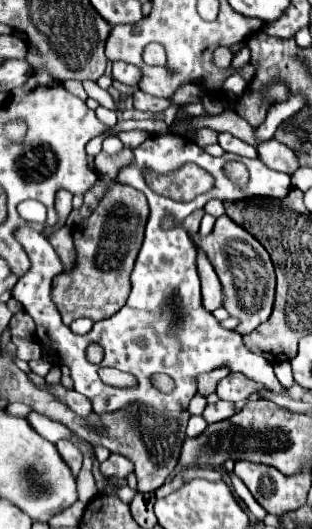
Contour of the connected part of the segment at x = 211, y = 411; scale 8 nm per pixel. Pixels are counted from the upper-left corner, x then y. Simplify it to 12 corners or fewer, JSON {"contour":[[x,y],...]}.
{"contour":[[217,401],[205,407],[207,423],[229,419],[235,413],[233,403]]}

